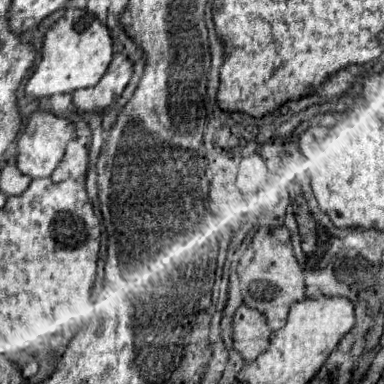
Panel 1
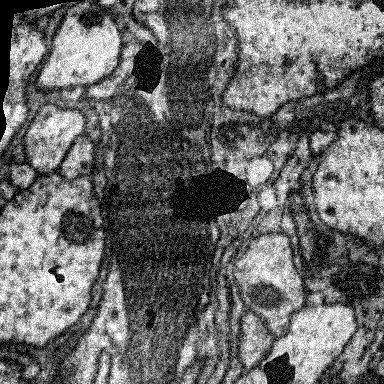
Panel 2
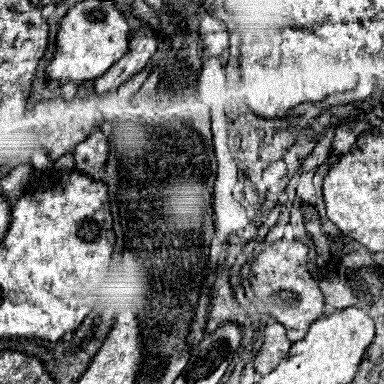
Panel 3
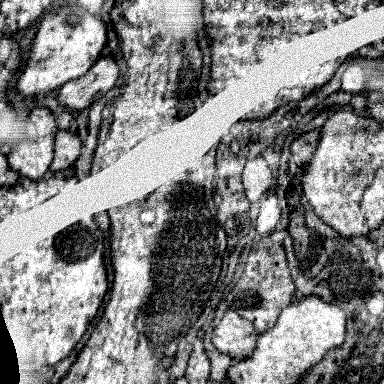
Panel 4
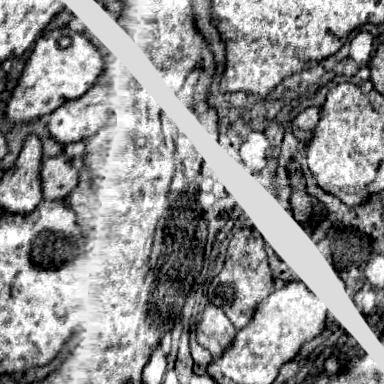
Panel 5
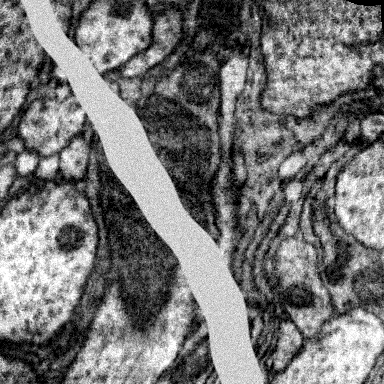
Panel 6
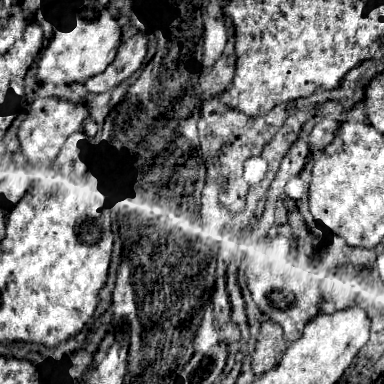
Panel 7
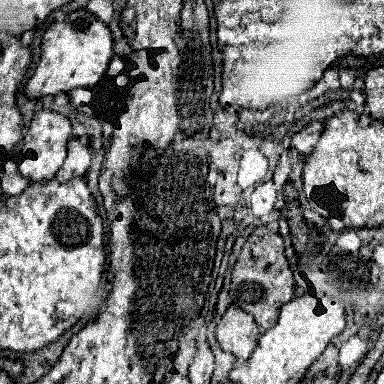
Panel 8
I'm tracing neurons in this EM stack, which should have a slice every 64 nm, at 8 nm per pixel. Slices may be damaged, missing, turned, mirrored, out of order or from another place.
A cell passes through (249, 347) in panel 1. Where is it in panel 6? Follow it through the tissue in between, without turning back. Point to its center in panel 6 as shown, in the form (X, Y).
(291, 341)

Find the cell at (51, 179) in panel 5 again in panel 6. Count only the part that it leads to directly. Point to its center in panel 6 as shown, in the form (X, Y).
(74, 162)

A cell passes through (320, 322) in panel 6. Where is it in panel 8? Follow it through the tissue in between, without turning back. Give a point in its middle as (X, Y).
(262, 282)

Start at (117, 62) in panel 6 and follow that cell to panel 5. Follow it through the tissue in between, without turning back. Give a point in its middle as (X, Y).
(64, 65)

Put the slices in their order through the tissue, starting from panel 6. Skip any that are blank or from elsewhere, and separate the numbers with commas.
6, 3, 7, 2, 1, 8, 4, 5

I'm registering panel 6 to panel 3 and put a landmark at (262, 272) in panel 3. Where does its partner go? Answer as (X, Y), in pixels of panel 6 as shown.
(271, 266)

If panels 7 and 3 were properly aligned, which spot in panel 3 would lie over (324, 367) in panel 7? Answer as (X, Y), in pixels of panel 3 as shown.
(323, 364)

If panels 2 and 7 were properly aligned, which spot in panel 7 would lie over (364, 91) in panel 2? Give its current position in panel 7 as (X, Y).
(356, 89)

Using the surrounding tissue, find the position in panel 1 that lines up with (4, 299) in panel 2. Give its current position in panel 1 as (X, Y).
(0, 302)

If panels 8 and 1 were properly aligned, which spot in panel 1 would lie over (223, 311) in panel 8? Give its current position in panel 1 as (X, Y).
(228, 308)

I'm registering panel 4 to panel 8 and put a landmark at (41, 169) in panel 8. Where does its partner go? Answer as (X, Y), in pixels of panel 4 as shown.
(36, 159)

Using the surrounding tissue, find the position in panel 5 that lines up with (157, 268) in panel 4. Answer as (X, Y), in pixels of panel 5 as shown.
(149, 255)

